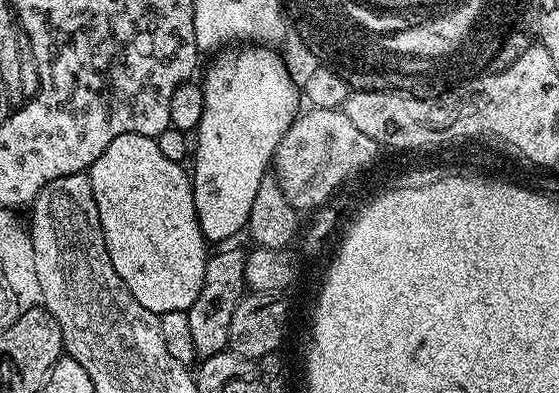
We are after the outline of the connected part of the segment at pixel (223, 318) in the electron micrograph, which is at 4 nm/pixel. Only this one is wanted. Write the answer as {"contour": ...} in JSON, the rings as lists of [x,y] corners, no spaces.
{"contour":[[[221,251],[218,255],[210,254],[205,260],[203,285],[199,289],[199,297],[190,305],[191,338],[195,344],[195,353],[201,359],[215,357],[215,353],[226,350],[229,346],[231,319],[236,306],[246,294],[245,257],[242,251]]]}

